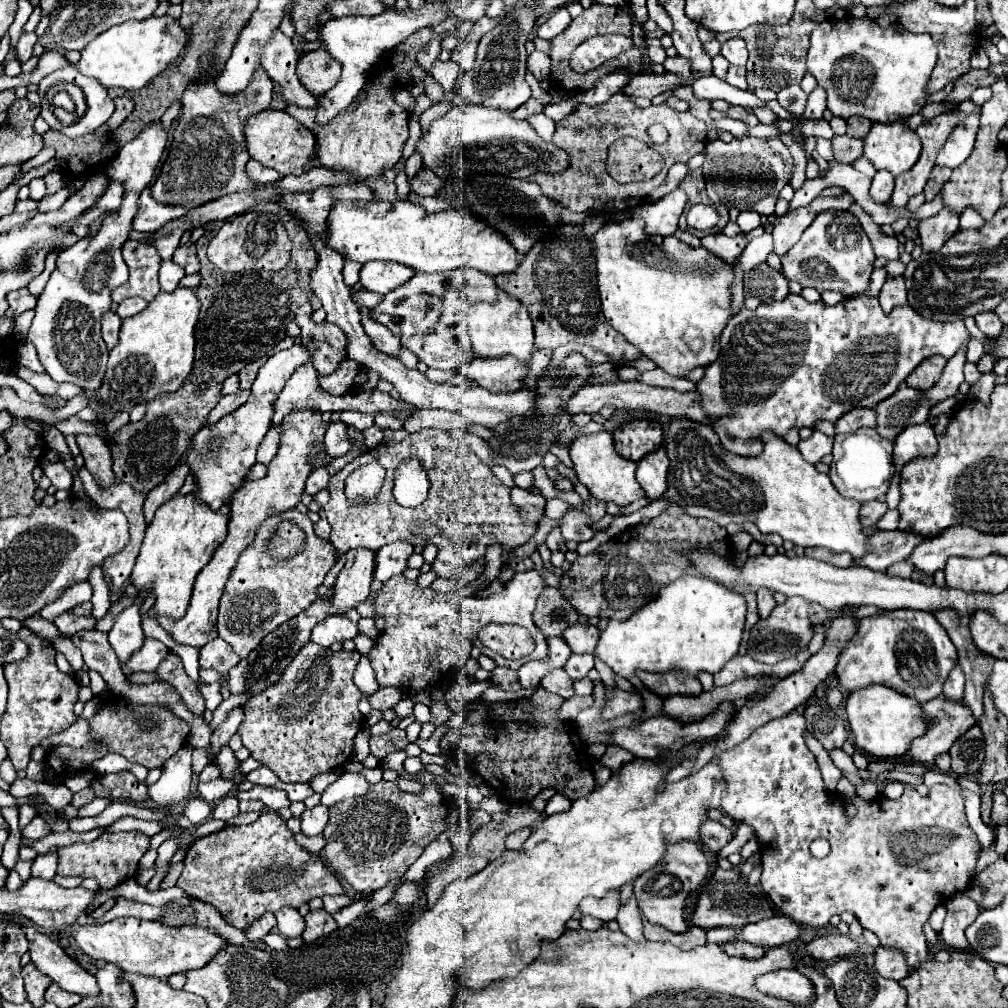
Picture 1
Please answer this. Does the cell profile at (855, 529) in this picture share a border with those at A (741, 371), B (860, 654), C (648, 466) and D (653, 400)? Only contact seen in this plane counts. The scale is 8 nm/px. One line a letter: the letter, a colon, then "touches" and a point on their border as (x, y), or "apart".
A: touches (739, 454)
B: apart
C: touches (667, 470)
D: touches (691, 419)

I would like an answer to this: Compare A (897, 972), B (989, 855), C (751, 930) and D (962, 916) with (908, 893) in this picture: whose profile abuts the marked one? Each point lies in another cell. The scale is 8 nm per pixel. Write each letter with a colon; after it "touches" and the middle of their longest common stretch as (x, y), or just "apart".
A: touches (901, 951)
B: touches (976, 861)
C: touches (791, 919)
D: touches (954, 895)

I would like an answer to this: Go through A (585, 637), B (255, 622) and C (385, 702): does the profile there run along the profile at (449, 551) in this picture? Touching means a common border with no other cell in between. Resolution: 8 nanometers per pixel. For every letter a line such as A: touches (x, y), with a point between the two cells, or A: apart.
A: apart
B: touches (334, 547)
C: apart

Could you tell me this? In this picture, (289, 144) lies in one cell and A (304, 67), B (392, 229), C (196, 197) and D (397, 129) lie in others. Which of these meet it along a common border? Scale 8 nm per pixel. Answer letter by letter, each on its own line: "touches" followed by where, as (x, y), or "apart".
A: apart
B: apart
C: touches (244, 133)
D: touches (303, 125)

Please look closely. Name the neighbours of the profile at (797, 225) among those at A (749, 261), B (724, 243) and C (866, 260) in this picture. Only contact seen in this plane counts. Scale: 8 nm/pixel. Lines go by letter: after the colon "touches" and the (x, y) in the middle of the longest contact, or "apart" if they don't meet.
A: touches (772, 242)
B: apart
C: touches (811, 223)

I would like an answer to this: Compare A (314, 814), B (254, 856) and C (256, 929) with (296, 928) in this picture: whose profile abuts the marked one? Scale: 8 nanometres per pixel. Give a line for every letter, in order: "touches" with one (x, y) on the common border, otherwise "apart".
A: apart
B: touches (288, 906)
C: touches (276, 921)

